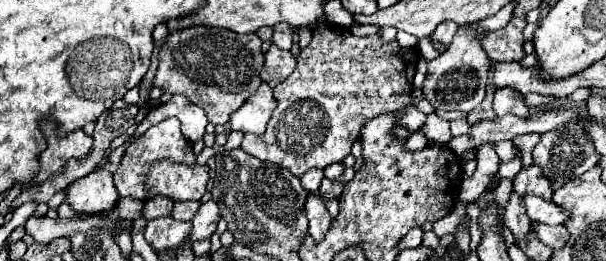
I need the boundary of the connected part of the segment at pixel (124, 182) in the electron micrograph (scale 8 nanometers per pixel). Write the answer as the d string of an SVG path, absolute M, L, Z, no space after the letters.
M168 117L160 123L156 123L144 135L136 137L128 145L128 149L122 157L122 163L120 163L118 171L114 173L114 185L116 185L120 196L132 196L136 199L146 200L148 197L148 187L146 187L148 171L152 169L152 165L156 161L162 161L162 159L166 159L170 163L184 163L184 165L194 165L196 163L196 157L192 153L192 145L188 145L184 135L180 133L180 121L176 121L176 117Z

